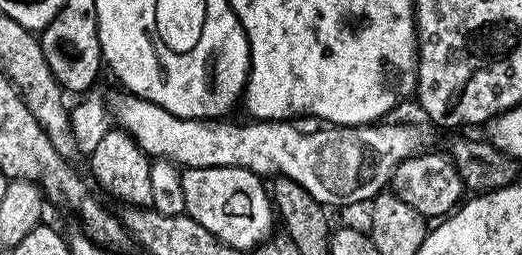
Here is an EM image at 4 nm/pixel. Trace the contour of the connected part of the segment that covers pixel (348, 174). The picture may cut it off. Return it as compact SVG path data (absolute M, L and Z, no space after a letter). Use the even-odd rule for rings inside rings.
M120 91L116 97L116 105L114 101L114 121L119 128L123 129L132 140L140 144L140 150L148 154L152 159L170 159L172 164L184 169L197 169L198 167L238 167L245 169L251 173L259 175L261 178L268 179L273 175L289 177L294 179L294 183L302 183L302 187L306 187L306 191L310 191L310 195L314 195L314 199L318 199L318 203L325 207L333 207L332 205L356 205L359 201L365 203L371 202L380 193L385 192L389 188L392 176L397 167L406 159L416 156L425 148L424 145L428 141L428 133L424 129L419 129L416 125L384 125L388 123L373 123L370 125L337 125L335 127L316 127L313 133L303 133L300 129L295 129L295 124L287 121L258 121L249 120L249 125L235 125L232 119L201 119L199 117L176 117L170 111L166 111L162 107L158 107L152 101L147 101L141 97L136 97L133 93Z

